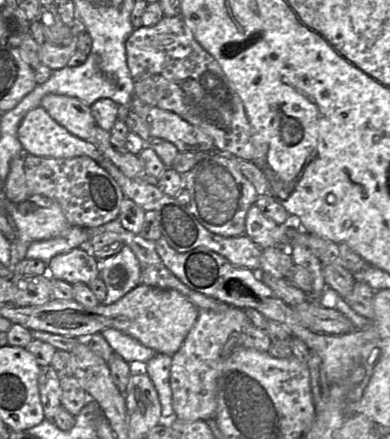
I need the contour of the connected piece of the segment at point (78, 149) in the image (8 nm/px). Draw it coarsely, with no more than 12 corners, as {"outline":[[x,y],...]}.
{"outline":[[41,106],[18,127],[35,156],[104,156],[58,124]]}

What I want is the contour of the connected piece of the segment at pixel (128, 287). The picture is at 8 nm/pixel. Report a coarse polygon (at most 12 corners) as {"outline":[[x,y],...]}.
{"outline":[[129,246],[100,261],[113,304],[140,284],[142,266]]}

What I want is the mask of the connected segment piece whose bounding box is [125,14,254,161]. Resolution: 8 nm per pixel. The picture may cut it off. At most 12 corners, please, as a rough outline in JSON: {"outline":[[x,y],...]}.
{"outline":[[183,15],[134,29],[137,103],[253,161],[243,102]]}

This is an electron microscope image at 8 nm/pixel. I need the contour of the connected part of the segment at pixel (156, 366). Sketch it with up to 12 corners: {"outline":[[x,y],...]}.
{"outline":[[157,353],[142,370],[152,380],[161,417],[175,417],[170,386],[172,356]]}

